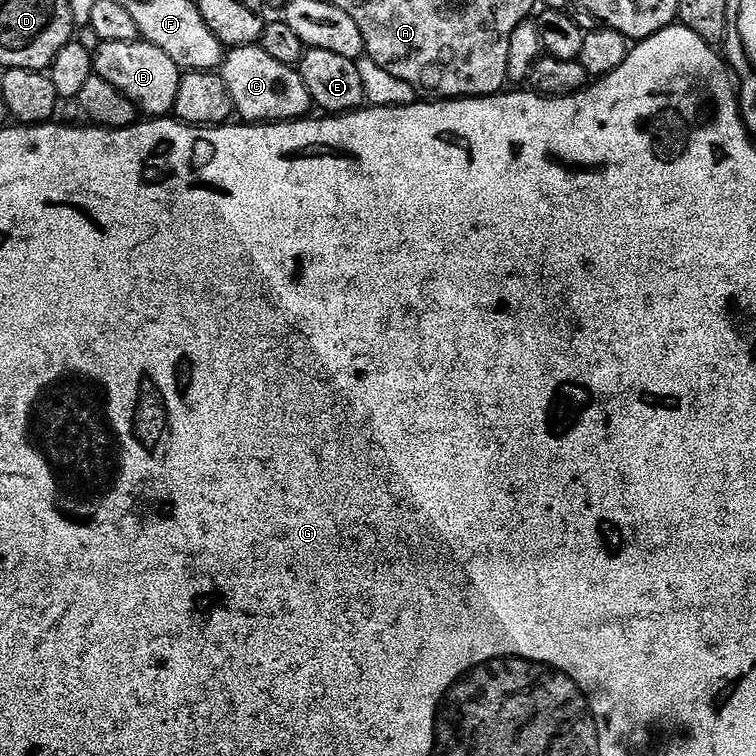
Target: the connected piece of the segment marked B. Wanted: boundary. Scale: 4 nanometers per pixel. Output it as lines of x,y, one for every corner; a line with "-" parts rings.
143,39
101,43
99,47
94,52
95,75
106,78
110,86
126,94
126,98
130,98
130,102
134,102
145,117
164,118
175,109
182,69
174,62
174,58
170,58
170,54

